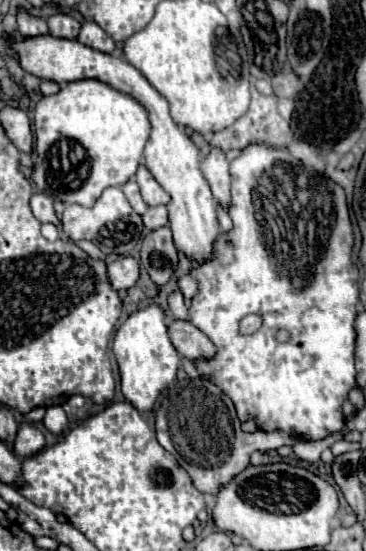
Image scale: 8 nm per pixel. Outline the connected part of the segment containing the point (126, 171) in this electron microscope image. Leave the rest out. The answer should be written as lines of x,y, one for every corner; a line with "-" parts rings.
78,80
52,96
42,96
34,110
36,162
32,182
62,204
92,206
110,186
126,184
142,162
150,136
148,114
128,94
98,80

